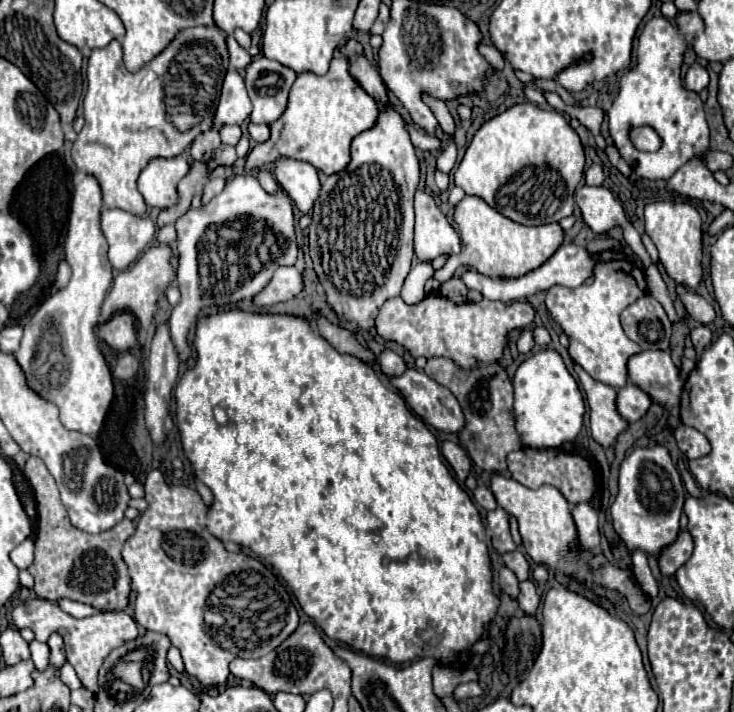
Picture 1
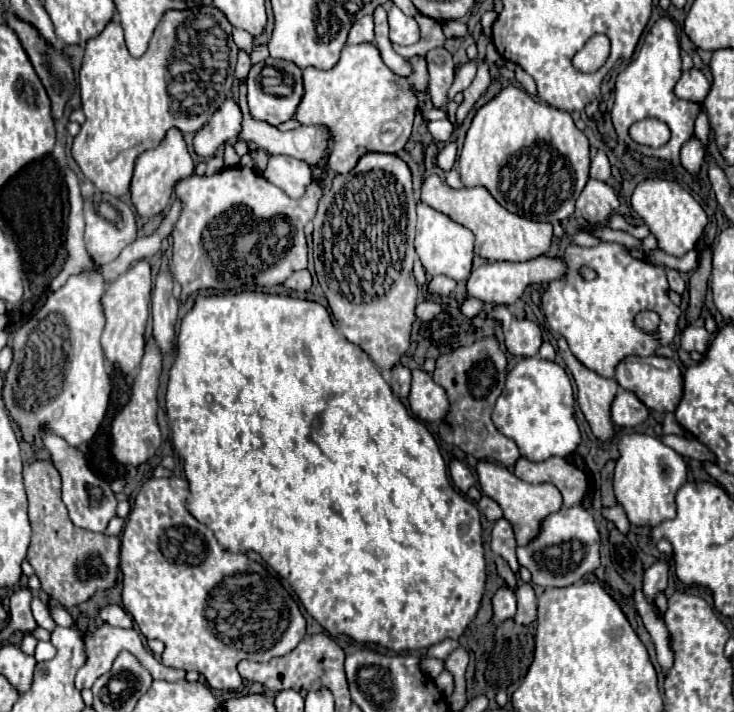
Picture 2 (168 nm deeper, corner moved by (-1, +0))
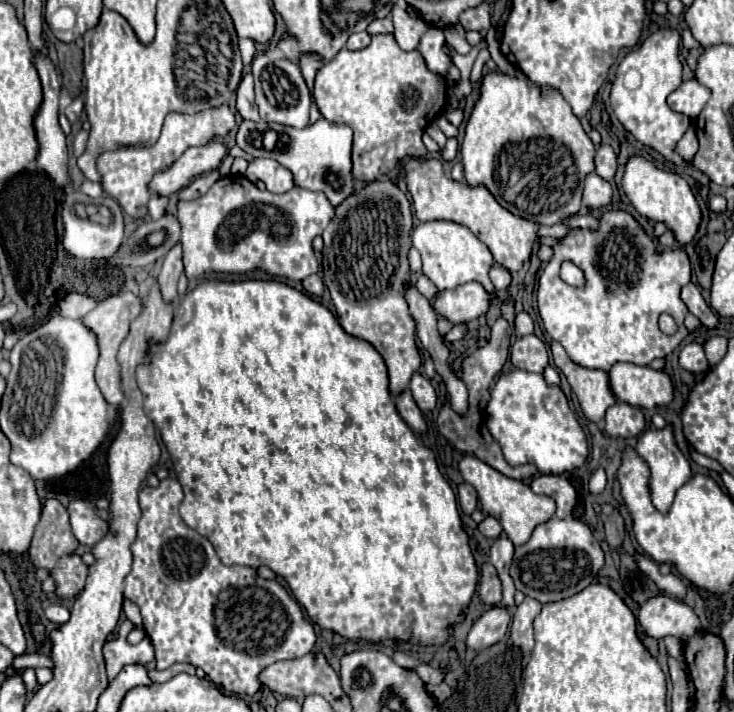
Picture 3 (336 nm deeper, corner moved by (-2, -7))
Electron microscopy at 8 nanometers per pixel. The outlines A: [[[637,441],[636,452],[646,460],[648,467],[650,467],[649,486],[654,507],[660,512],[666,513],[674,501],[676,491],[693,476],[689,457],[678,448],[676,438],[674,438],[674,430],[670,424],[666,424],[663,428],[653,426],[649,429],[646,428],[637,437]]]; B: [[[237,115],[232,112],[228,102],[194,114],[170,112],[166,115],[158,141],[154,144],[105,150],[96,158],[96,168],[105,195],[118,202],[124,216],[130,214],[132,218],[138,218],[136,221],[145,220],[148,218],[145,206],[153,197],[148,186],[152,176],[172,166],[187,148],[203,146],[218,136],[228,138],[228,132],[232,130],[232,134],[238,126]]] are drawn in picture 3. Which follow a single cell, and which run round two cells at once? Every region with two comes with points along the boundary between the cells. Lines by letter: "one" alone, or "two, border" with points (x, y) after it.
A: one
B: one

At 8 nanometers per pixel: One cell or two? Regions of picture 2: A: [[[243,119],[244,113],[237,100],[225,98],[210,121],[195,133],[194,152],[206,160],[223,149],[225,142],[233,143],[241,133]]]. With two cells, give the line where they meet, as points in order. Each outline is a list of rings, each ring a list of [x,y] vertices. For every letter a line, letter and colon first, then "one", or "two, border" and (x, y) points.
A: one

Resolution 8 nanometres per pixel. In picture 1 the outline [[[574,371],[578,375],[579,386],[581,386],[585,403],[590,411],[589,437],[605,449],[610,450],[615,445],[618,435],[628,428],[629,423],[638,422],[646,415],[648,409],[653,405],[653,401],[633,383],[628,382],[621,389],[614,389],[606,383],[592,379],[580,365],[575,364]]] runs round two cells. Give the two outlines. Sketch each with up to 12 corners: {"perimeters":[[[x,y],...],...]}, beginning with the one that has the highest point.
{"perimeters":[[[574,371],[590,411],[589,437],[610,450],[629,425],[617,389]],[[629,382],[617,389],[616,410],[628,424],[642,419],[653,401]]]}

